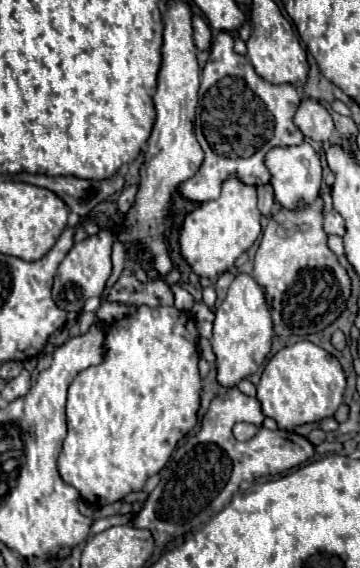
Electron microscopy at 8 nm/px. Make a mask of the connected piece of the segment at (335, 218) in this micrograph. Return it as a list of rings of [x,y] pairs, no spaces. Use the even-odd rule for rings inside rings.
[[[332,209],[332,211],[328,211],[328,213],[324,213],[324,231],[330,235],[330,233],[334,233],[334,235],[344,235],[344,219],[342,219],[342,215],[336,211],[336,209]]]

